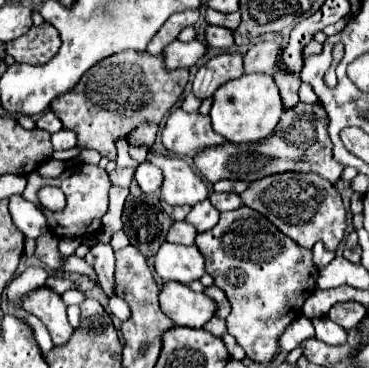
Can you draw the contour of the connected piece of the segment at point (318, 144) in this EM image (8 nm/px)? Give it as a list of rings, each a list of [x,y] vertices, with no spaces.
[[[298,104],[298,108],[290,108],[290,112],[282,114],[278,128],[266,138],[250,144],[232,144],[224,142],[218,146],[208,146],[198,150],[192,160],[194,168],[210,182],[218,182],[222,178],[242,178],[248,182],[260,180],[278,172],[316,172],[330,180],[332,184],[340,180],[344,166],[338,164],[332,156],[332,142],[328,138],[328,114],[322,104]]]

